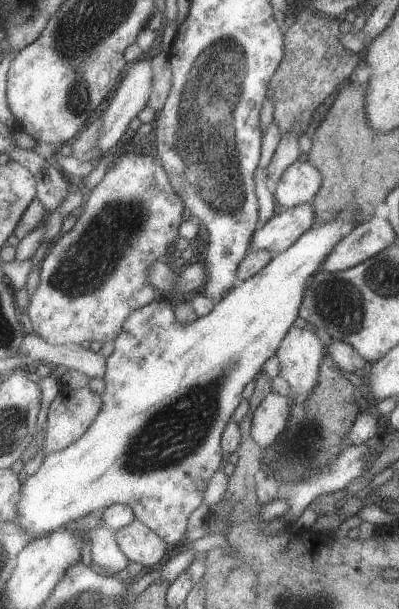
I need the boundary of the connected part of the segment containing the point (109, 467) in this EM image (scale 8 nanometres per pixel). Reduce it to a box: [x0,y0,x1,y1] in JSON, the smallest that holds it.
[17,206,357,545]

